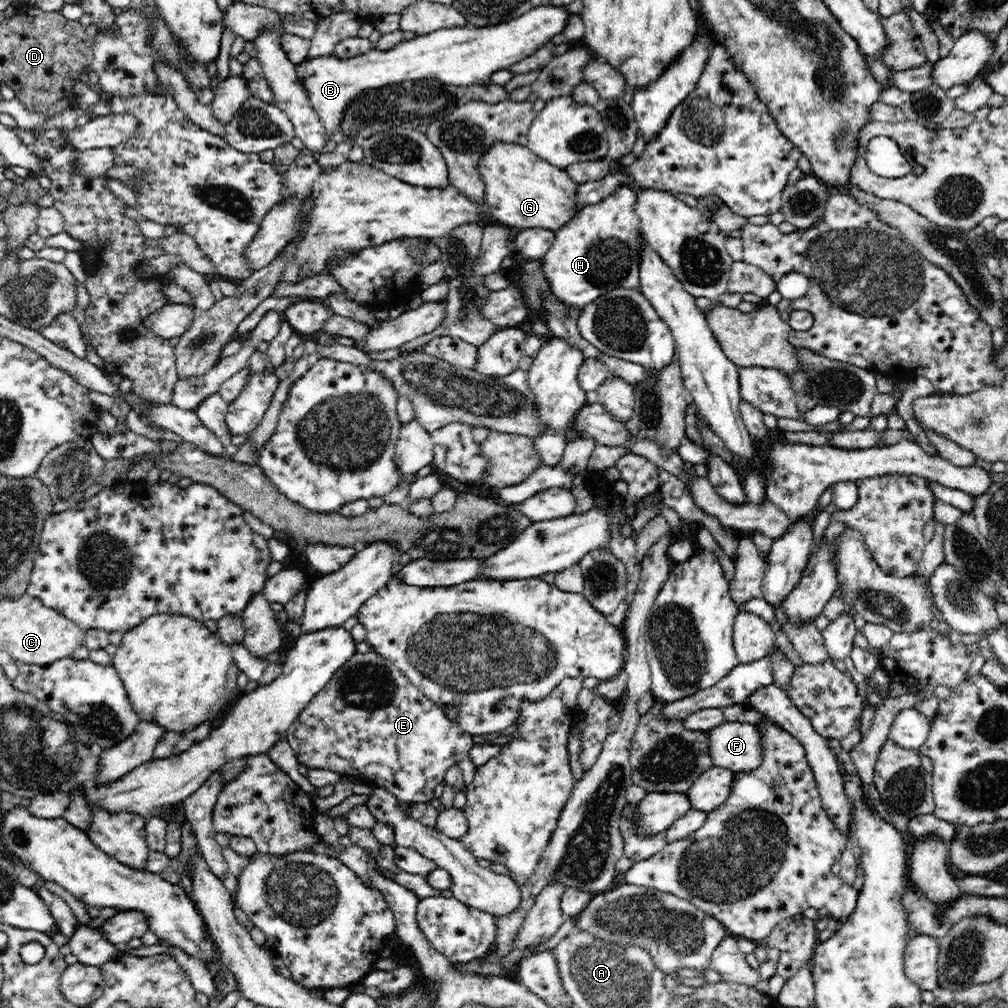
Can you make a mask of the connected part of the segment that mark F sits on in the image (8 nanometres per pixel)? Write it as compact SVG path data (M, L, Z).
M725 722L707 732L710 740L708 753L714 766L726 768L735 774L756 770L763 762L762 738L760 730L754 724L746 722Z

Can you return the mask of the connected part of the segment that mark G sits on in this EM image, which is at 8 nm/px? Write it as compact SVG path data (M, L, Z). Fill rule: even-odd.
M498 142L478 162L478 172L485 184L488 215L497 224L510 228L546 228L556 233L566 227L579 212L576 196L578 183L560 167L536 156L526 145Z

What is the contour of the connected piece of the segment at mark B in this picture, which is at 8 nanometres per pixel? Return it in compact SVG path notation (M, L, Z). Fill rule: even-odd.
M540 6L514 20L489 27L467 24L462 28L441 28L402 41L387 51L370 49L366 54L349 59L341 59L333 54L310 58L297 65L296 72L302 86L308 91L310 104L326 129L326 137L339 144L346 140L341 131L345 108L366 91L405 80L422 79L434 79L457 87L490 84L492 72L509 70L550 42L552 36L560 34L569 15L564 6Z

